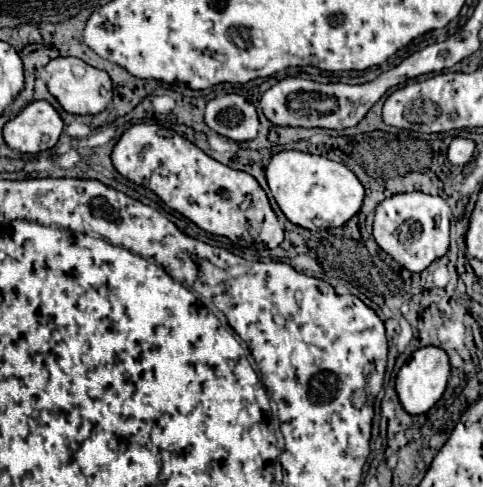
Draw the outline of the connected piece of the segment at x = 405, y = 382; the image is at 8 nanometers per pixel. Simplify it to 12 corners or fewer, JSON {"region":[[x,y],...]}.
{"region":[[442,348],[416,350],[396,376],[412,416],[442,398],[450,360]]}

